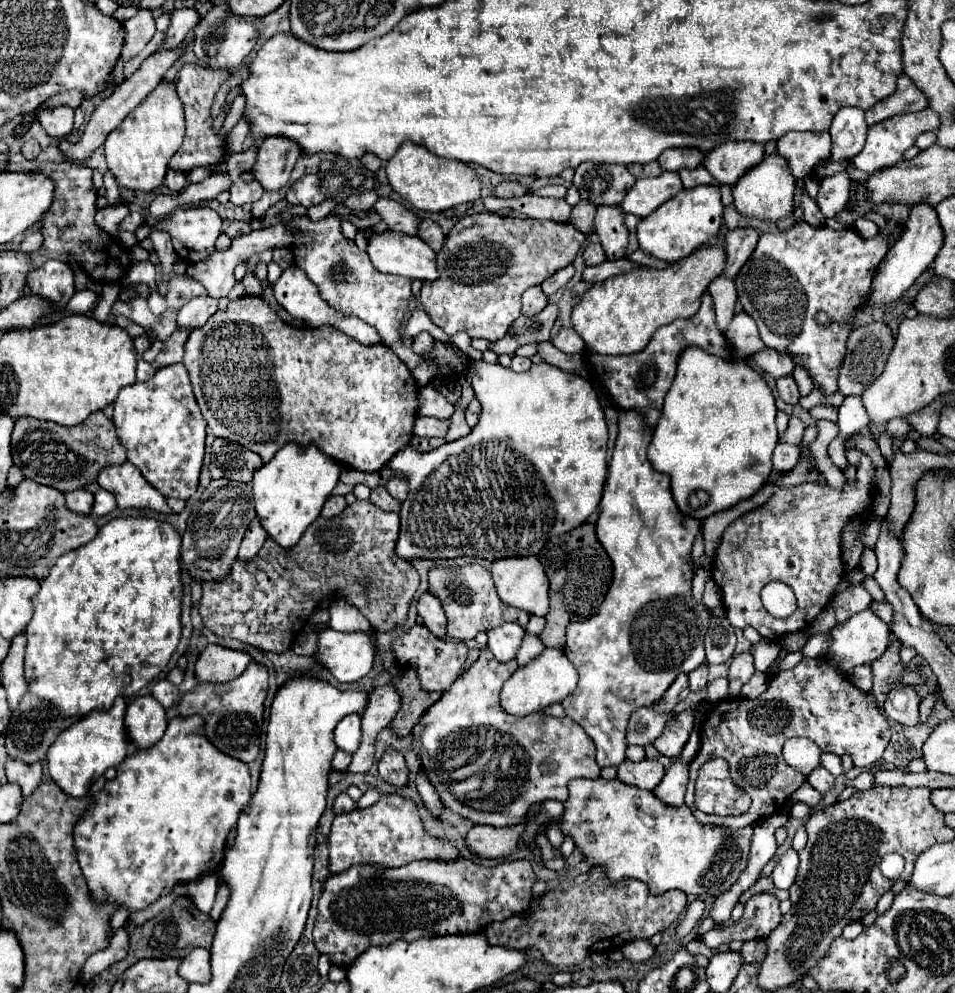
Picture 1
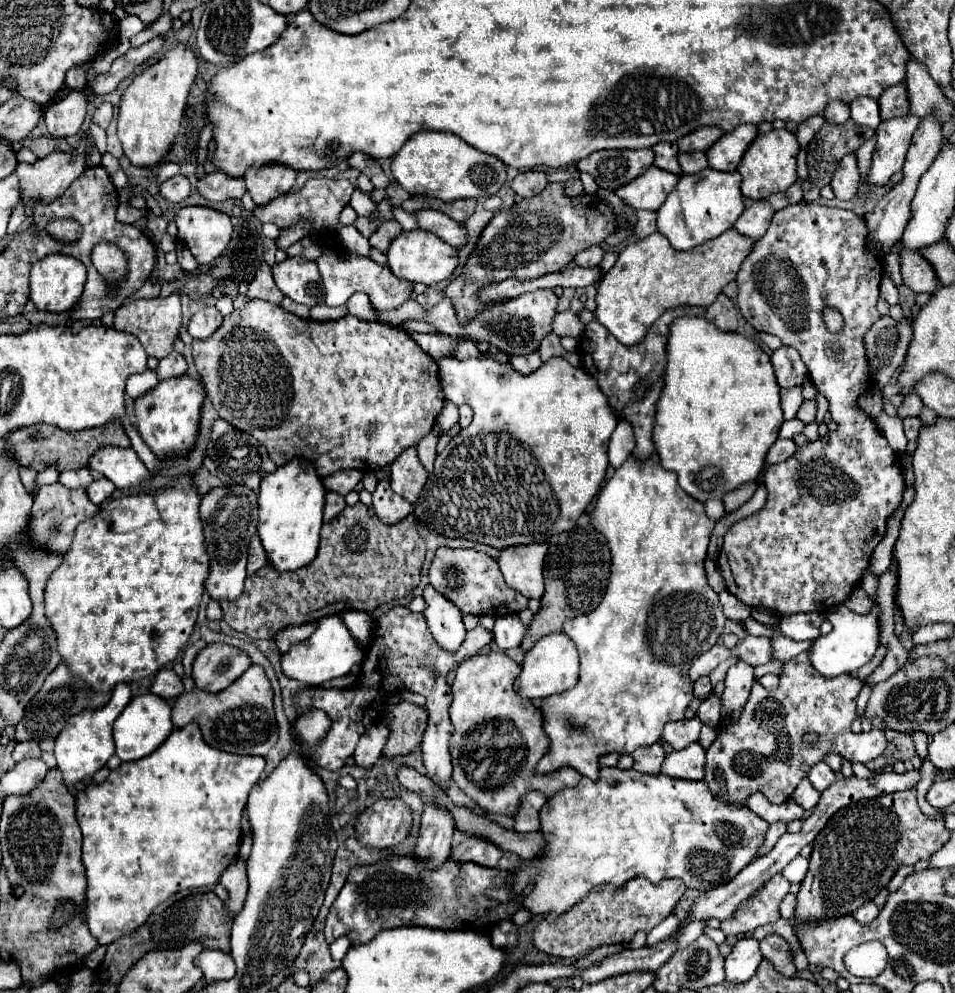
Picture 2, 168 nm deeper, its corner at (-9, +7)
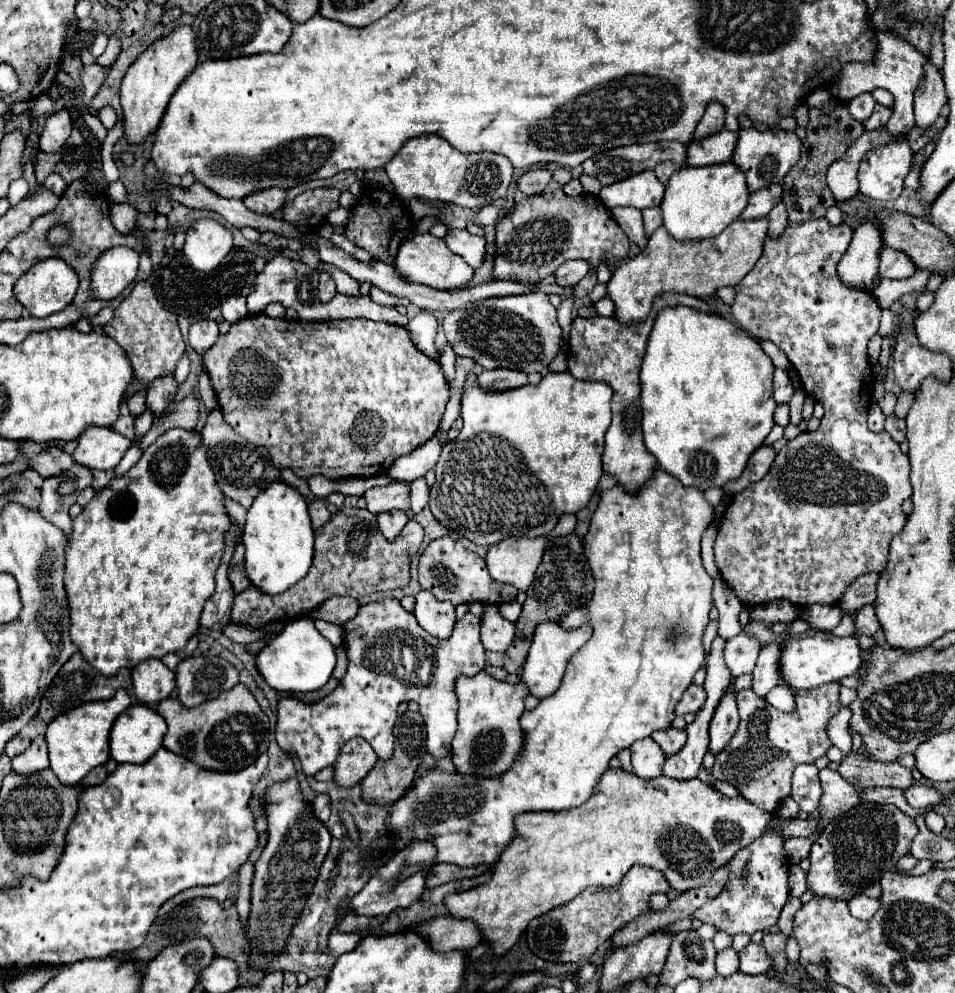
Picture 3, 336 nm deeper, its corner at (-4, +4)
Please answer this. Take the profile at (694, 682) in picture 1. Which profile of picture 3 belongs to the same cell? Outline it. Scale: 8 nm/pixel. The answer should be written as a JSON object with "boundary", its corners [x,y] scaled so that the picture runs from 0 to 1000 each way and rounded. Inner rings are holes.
{"boundary":[[[723,689],[720,695],[716,697],[714,705],[708,709],[708,715],[706,715],[706,717],[708,717],[710,721],[723,719],[723,717],[731,717],[733,711],[737,709],[737,705],[739,705],[737,695],[735,695],[733,691],[729,691],[729,689]]]}

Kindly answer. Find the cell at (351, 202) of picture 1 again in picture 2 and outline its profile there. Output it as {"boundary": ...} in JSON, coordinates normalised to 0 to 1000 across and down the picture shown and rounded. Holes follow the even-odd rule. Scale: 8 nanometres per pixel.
{"boundary":[[[395,210],[391,212],[387,221],[396,223],[397,227],[395,227],[393,235],[386,239],[386,246],[388,249],[395,249],[397,253],[401,253],[401,255],[403,255],[403,253],[405,253],[405,249],[407,249],[407,245],[409,245],[409,243],[420,235],[421,230],[413,221],[399,223],[399,221],[397,221],[397,212],[395,212]]]}

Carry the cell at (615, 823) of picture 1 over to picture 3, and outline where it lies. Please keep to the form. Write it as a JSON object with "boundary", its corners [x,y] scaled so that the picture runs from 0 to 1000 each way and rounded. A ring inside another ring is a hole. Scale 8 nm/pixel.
{"boundary":[[[637,773],[624,790],[618,806],[609,812],[588,818],[542,820],[542,824],[538,824],[540,844],[536,844],[524,860],[515,884],[490,898],[469,900],[467,914],[473,924],[494,926],[505,939],[505,947],[513,951],[517,963],[526,963],[542,949],[557,924],[597,908],[616,892],[647,892],[651,882],[664,870],[691,876],[702,894],[708,898],[737,892],[773,856],[785,852],[802,836],[802,832],[806,832],[806,828],[806,818],[794,814],[777,802],[762,804],[737,790],[733,783],[718,788],[697,781],[672,785],[655,779],[651,773]]]}

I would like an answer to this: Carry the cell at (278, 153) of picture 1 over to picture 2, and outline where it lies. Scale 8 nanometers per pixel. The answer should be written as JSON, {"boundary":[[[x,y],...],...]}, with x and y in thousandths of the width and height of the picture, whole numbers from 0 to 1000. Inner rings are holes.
{"boundary":[[[286,164],[284,168],[271,168],[271,172],[259,172],[257,184],[267,206],[277,206],[288,198],[303,194],[309,186],[309,178],[311,172],[305,172],[305,168],[292,168],[292,164]]]}

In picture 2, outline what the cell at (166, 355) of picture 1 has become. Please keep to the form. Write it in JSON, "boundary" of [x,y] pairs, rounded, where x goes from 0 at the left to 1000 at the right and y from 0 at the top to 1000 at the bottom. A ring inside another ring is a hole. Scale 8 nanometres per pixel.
{"boundary":[[[179,355],[175,360],[171,360],[166,364],[166,370],[164,370],[164,378],[166,382],[177,382],[177,380],[187,380],[192,378],[192,374],[196,374],[196,366],[194,366],[194,360],[190,355]]]}

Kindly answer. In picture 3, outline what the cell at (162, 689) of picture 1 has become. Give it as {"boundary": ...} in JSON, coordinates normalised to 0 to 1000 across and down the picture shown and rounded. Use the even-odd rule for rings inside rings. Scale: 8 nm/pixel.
{"boundary":[[[168,665],[149,667],[138,675],[140,699],[149,709],[165,709],[178,701],[184,691],[184,681]]]}

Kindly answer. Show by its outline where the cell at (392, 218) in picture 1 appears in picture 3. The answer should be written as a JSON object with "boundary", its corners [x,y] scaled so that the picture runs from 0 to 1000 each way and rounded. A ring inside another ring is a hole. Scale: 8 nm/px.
{"boundary":[[[471,232],[471,236],[465,240],[469,250],[477,256],[482,256],[494,270],[503,270],[509,256],[509,240],[507,238],[494,238],[488,232]]]}

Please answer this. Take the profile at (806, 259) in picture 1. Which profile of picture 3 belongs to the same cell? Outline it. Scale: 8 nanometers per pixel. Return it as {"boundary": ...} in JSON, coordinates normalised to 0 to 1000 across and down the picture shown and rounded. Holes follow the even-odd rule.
{"boundary":[[[857,220],[857,222],[850,222],[850,224],[840,224],[836,228],[825,228],[817,240],[802,240],[800,254],[794,260],[792,268],[769,288],[771,290],[771,300],[769,300],[769,306],[766,306],[766,316],[773,322],[773,326],[785,338],[790,338],[794,342],[806,342],[815,350],[819,350],[819,354],[825,359],[827,367],[836,375],[836,379],[840,383],[840,389],[848,391],[848,399],[852,403],[861,405],[861,409],[863,409],[863,419],[859,423],[859,431],[854,435],[844,435],[844,437],[838,437],[831,443],[827,443],[813,457],[813,463],[808,467],[806,475],[796,485],[783,489],[775,497],[766,499],[766,504],[764,504],[764,508],[762,508],[756,524],[754,524],[752,542],[748,546],[750,570],[752,570],[754,578],[756,578],[756,582],[762,586],[762,590],[771,596],[771,600],[775,602],[775,606],[781,608],[781,610],[796,610],[796,608],[804,608],[808,604],[827,604],[831,610],[838,610],[838,612],[840,610],[848,610],[848,608],[875,608],[880,604],[884,592],[890,586],[894,586],[894,582],[898,582],[901,578],[909,578],[909,576],[919,576],[921,578],[928,572],[928,566],[930,566],[930,548],[932,548],[932,544],[949,528],[949,518],[945,516],[945,506],[955,499],[951,459],[942,455],[940,445],[936,445],[932,441],[932,437],[928,437],[928,435],[913,435],[907,429],[907,417],[909,417],[909,411],[913,407],[913,391],[915,391],[915,379],[913,379],[913,371],[909,367],[907,348],[909,348],[909,342],[919,334],[924,312],[917,306],[917,302],[915,302],[913,296],[888,290],[875,278],[875,268],[877,268],[882,256],[890,248],[892,234],[894,232],[888,226],[869,228],[865,220]]]}

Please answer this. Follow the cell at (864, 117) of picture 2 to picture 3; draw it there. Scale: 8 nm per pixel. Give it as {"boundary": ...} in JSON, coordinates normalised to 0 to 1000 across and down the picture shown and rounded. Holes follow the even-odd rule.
{"boundary":[[[913,95],[896,97],[896,99],[890,101],[890,105],[888,105],[892,119],[896,119],[898,123],[905,123],[907,119],[911,119],[915,107],[917,107],[917,103],[915,103],[915,97],[913,97]]]}

